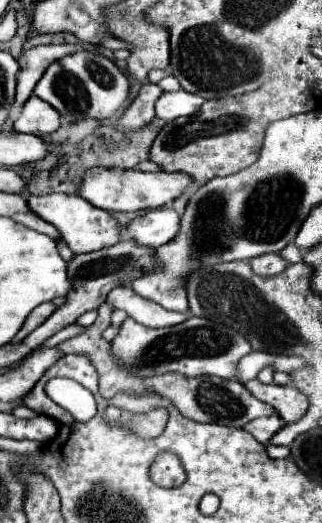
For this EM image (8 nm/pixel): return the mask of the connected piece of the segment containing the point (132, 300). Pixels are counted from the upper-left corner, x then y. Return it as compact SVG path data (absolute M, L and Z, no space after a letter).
M117 286L117 288L113 288L105 302L113 310L119 310L119 308L125 310L129 314L129 318L133 318L139 324L149 326L149 328L175 326L175 324L181 324L185 318L189 318L189 314L169 312L169 310L163 310L159 304L141 298L131 286Z

